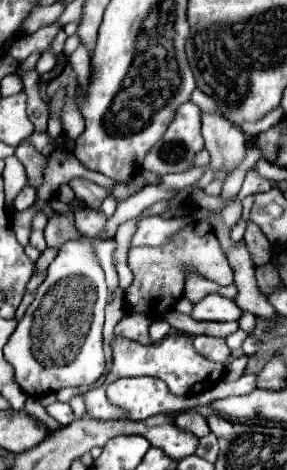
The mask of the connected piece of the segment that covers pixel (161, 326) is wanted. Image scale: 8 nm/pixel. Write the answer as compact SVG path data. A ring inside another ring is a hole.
M155 319L155 321L151 323L151 327L149 327L149 339L151 339L151 343L165 339L169 331L171 331L171 327L169 327L165 321L161 321L161 319Z

